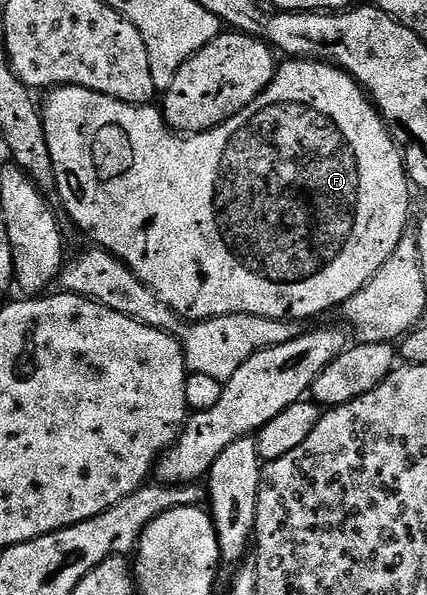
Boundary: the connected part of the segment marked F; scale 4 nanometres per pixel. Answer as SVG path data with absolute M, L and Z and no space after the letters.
M294 58L281 61L276 67L276 75L272 83L249 106L242 108L242 112L238 112L230 120L222 123L222 125L215 126L213 130L187 136L173 130L164 118L163 113L157 107L155 110L155 105L152 104L131 106L128 102L111 98L105 94L99 94L93 90L87 90L81 86L57 86L49 89L47 94L48 99L42 102L46 144L50 144L50 160L54 164L54 176L56 177L55 193L57 195L60 194L65 208L68 209L69 216L76 221L78 229L85 230L96 241L93 243L99 249L109 250L114 257L126 263L134 272L134 276L138 276L138 280L142 280L142 284L149 286L175 312L177 318L187 320L189 323L204 322L208 318L221 318L222 316L230 316L231 314L249 314L250 316L258 316L259 318L286 322L297 320L296 318L316 318L319 314L324 314L327 310L334 309L335 306L336 309L343 307L344 302L350 300L350 296L357 294L376 275L378 268L382 268L382 264L386 264L386 260L390 260L390 256L396 251L398 244L403 240L406 231L409 229L408 190L410 191L410 179L407 170L404 168L404 155L400 153L400 147L393 140L392 133L388 131L388 126L384 123L384 119L381 118L379 110L372 105L364 87L358 85L347 72L333 63L323 60L309 60L307 58Z

